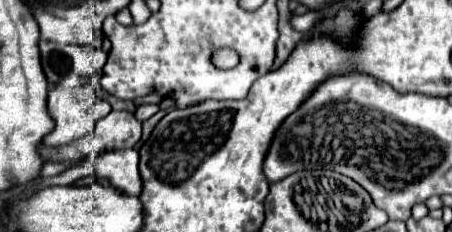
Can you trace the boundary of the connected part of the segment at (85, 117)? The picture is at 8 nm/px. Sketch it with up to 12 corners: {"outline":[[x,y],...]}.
{"outline":[[74,70],[48,91],[44,146],[90,134],[112,110]]}

